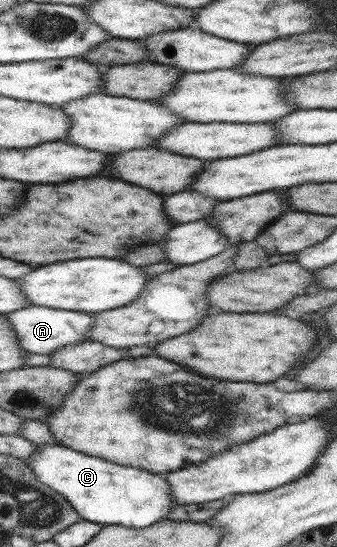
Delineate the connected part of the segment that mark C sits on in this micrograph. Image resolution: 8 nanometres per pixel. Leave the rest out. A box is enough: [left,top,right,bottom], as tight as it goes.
[25,443,175,530]

